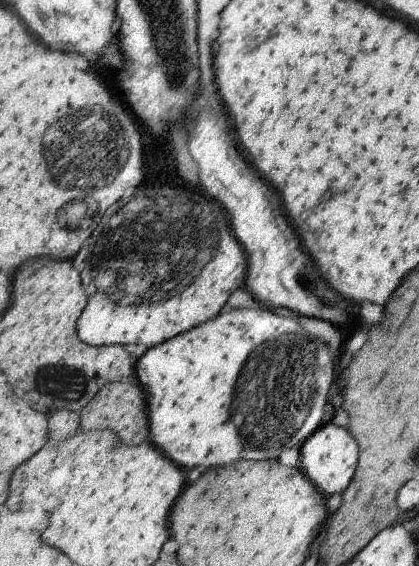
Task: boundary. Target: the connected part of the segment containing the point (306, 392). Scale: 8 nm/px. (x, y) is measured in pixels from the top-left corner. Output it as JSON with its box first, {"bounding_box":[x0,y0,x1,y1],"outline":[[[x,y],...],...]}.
{"bounding_box":[135,304,339,470],"outline":[[[226,304],[225,308],[218,313],[217,317],[210,319],[195,326],[192,330],[178,334],[177,337],[162,342],[161,345],[149,348],[139,359],[137,364],[137,374],[135,380],[141,386],[145,399],[147,400],[147,412],[150,416],[150,440],[154,446],[160,450],[166,450],[166,456],[178,463],[178,466],[186,466],[186,470],[204,466],[204,468],[221,467],[229,465],[240,460],[272,460],[279,458],[285,449],[301,446],[320,428],[324,421],[324,405],[328,400],[328,390],[332,382],[338,382],[339,376],[336,376],[336,364],[339,359],[328,358],[328,362],[320,362],[316,348],[318,344],[326,346],[320,338],[312,338],[292,316],[278,316],[272,311],[272,308],[260,306],[252,309],[234,309]]]}

